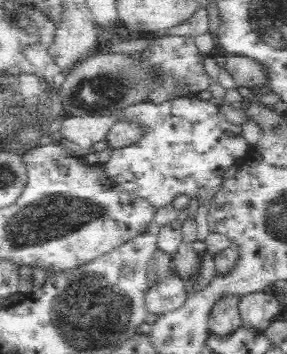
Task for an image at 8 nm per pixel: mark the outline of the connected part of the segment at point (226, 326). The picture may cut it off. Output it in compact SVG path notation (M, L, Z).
M223 296L212 307L206 322L209 334L224 338L242 326L241 314L238 308L240 299L241 297L238 296Z

